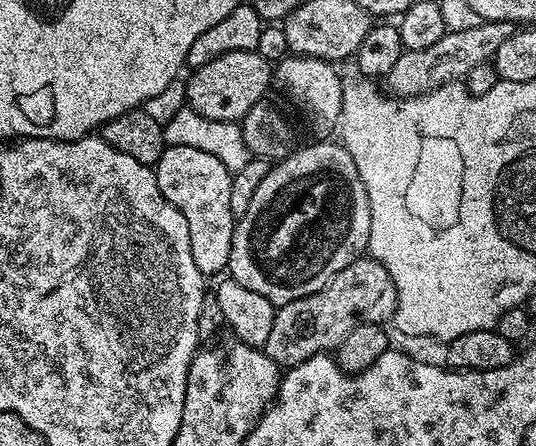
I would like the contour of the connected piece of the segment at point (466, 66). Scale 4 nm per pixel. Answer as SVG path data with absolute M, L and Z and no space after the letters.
M484 20L481 26L472 28L456 28L448 30L440 40L433 42L433 46L425 46L425 50L405 50L401 58L393 65L393 70L387 77L386 83L400 88L400 93L407 96L422 96L432 88L448 82L459 82L470 74L474 68L479 68L483 63L490 61L497 54L497 46L501 46L507 38L516 31L516 25L511 21L497 22Z

